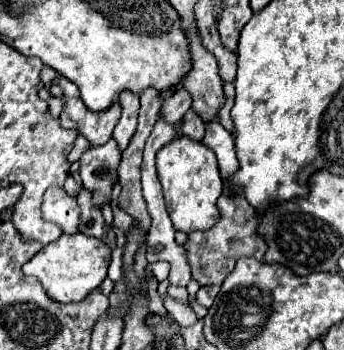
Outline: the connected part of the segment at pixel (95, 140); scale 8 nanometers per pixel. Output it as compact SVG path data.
M71 97L65 99L65 107L59 119L61 119L61 127L81 131L81 135L87 137L87 141L93 147L99 147L111 139L119 117L121 117L119 103L113 103L103 113L93 113L85 107L85 103L79 97Z

